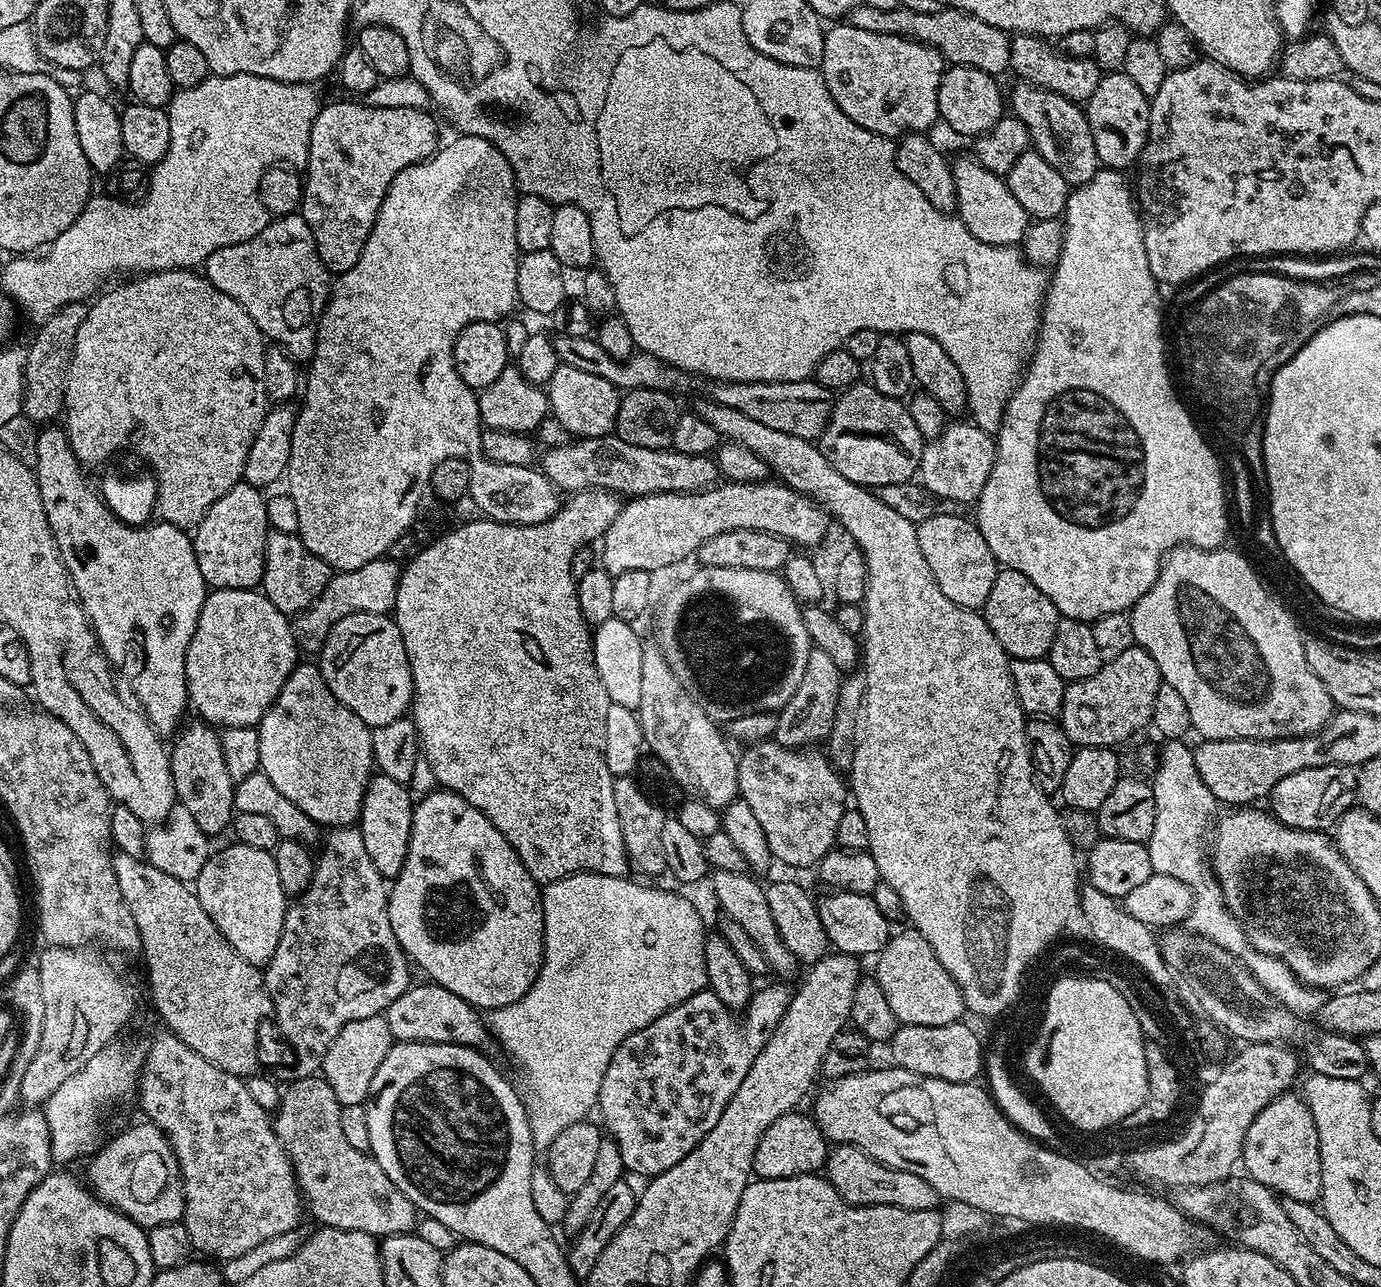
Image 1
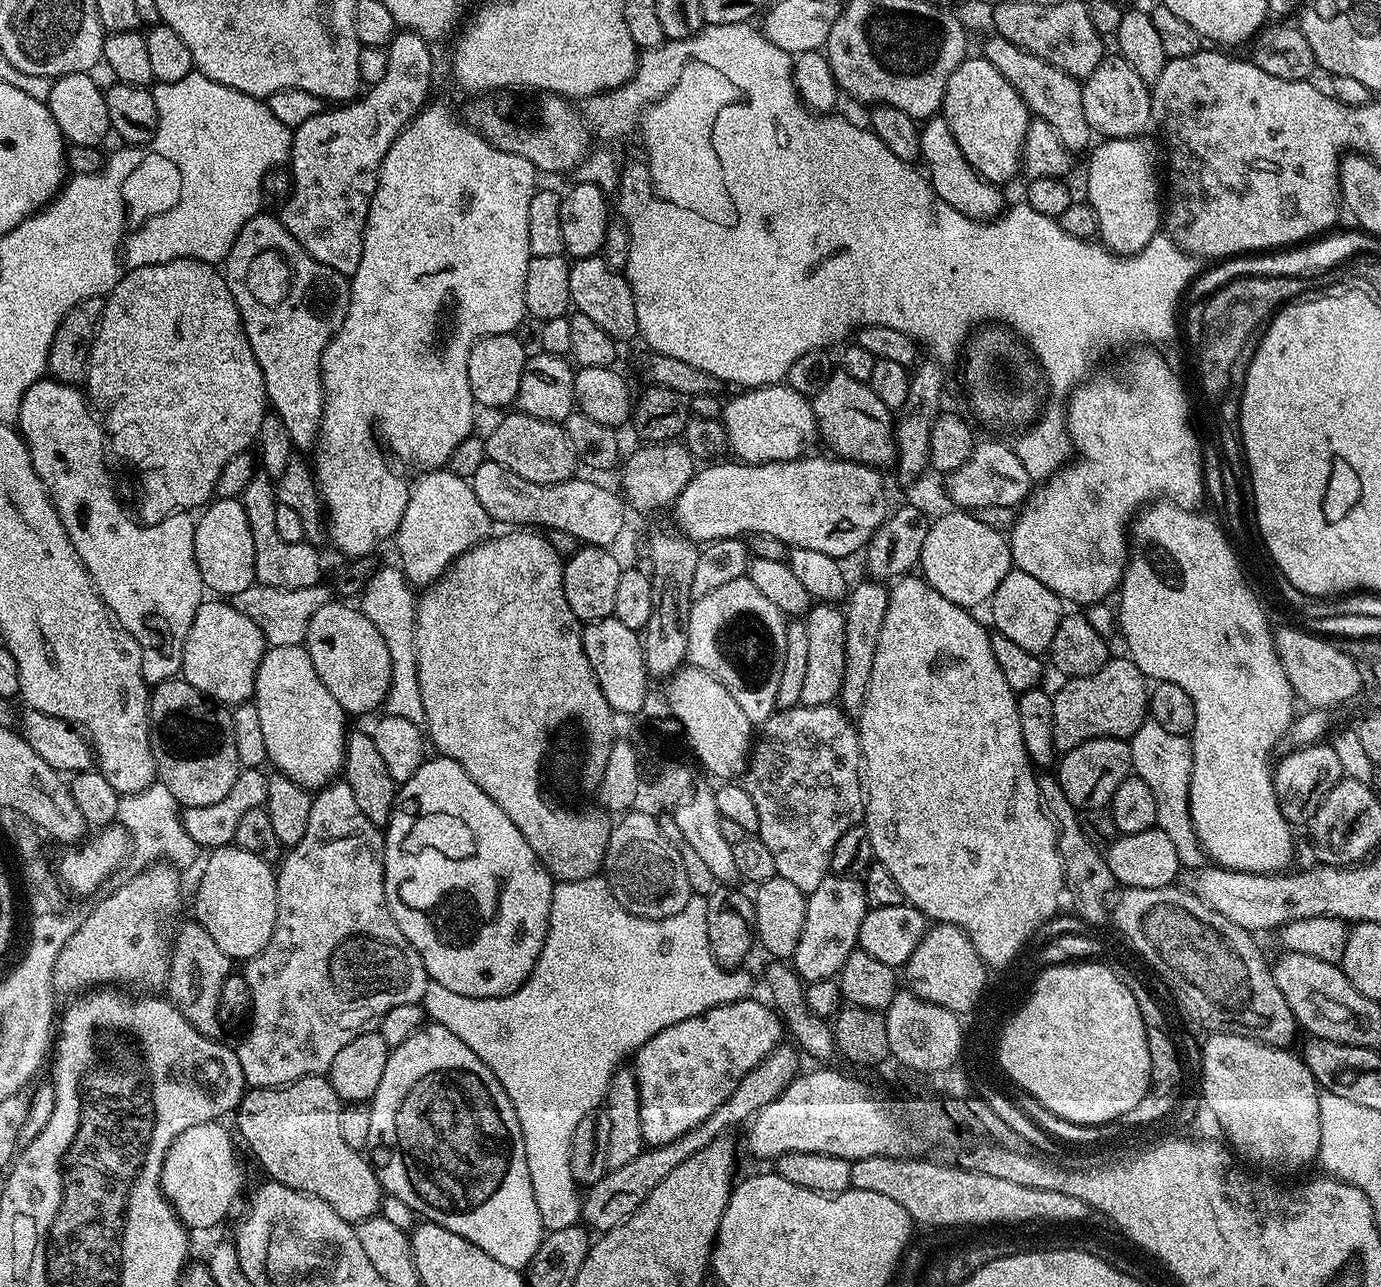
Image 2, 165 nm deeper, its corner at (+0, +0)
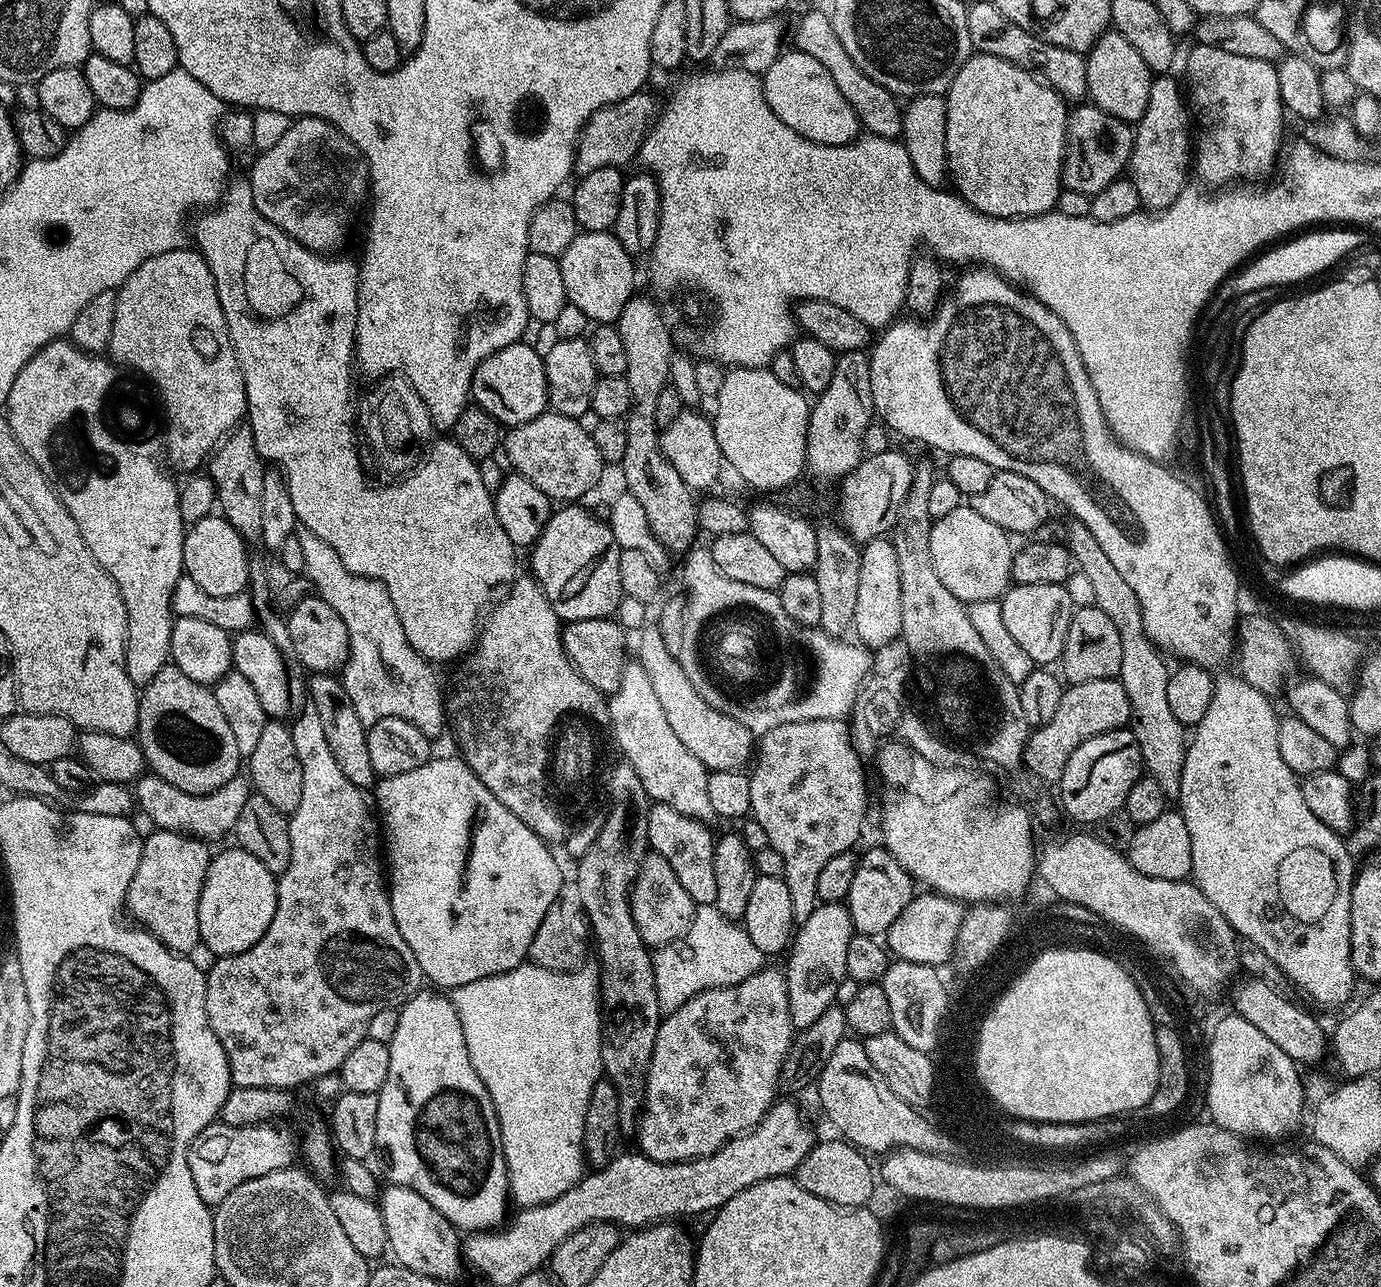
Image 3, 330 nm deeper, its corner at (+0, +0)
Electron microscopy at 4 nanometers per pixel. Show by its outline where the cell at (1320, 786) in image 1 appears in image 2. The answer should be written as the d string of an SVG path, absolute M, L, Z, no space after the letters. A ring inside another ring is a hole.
M1321 742L1305 748L1293 747L1290 751L1292 752L1280 761L1275 761L1274 775L1271 777L1272 788L1276 791L1277 802L1281 804L1277 805L1282 809L1289 824L1307 825L1314 818L1318 806L1322 806L1322 802L1330 794L1330 790L1334 790L1334 786L1338 786L1338 782L1345 779L1345 775L1331 743Z

